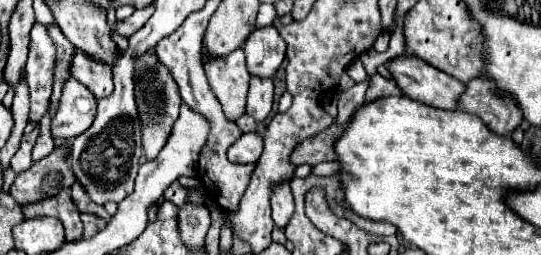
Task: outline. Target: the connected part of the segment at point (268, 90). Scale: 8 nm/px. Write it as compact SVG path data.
M250 79L250 89L248 89L248 101L246 101L246 113L254 119L266 119L272 111L274 103L274 87L272 79Z

